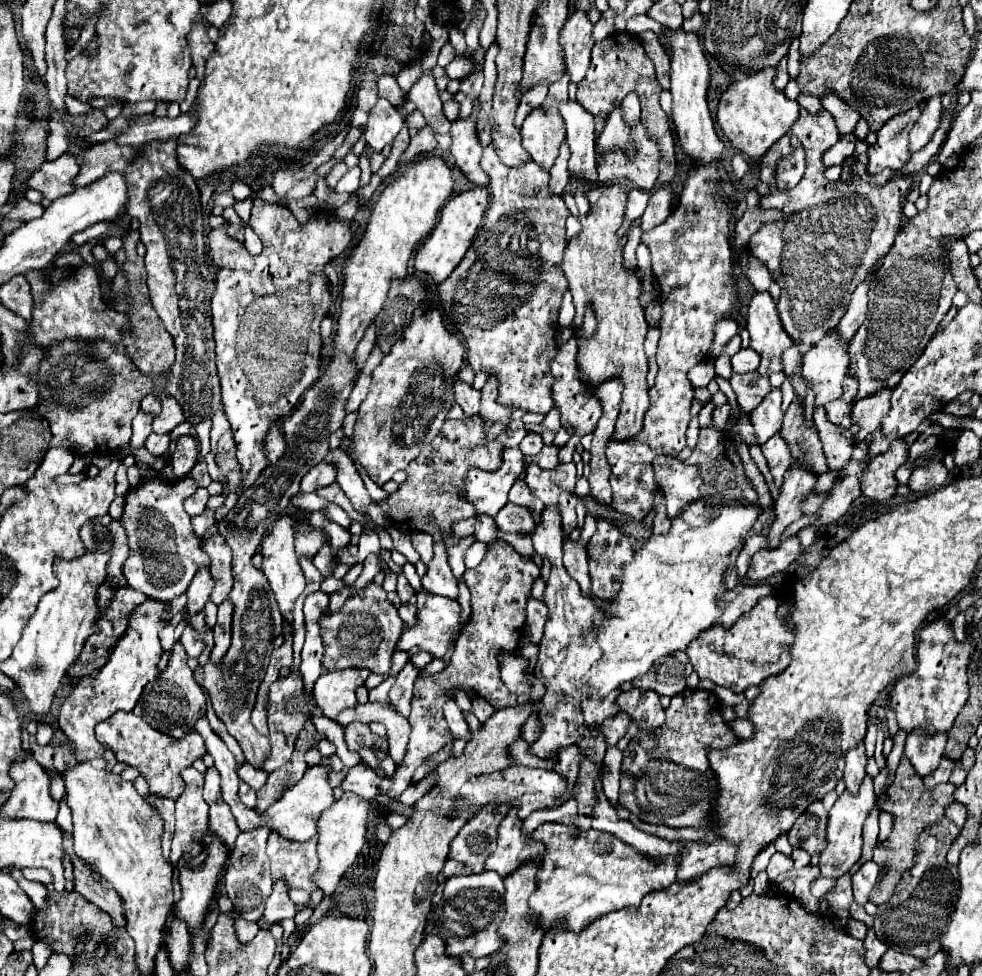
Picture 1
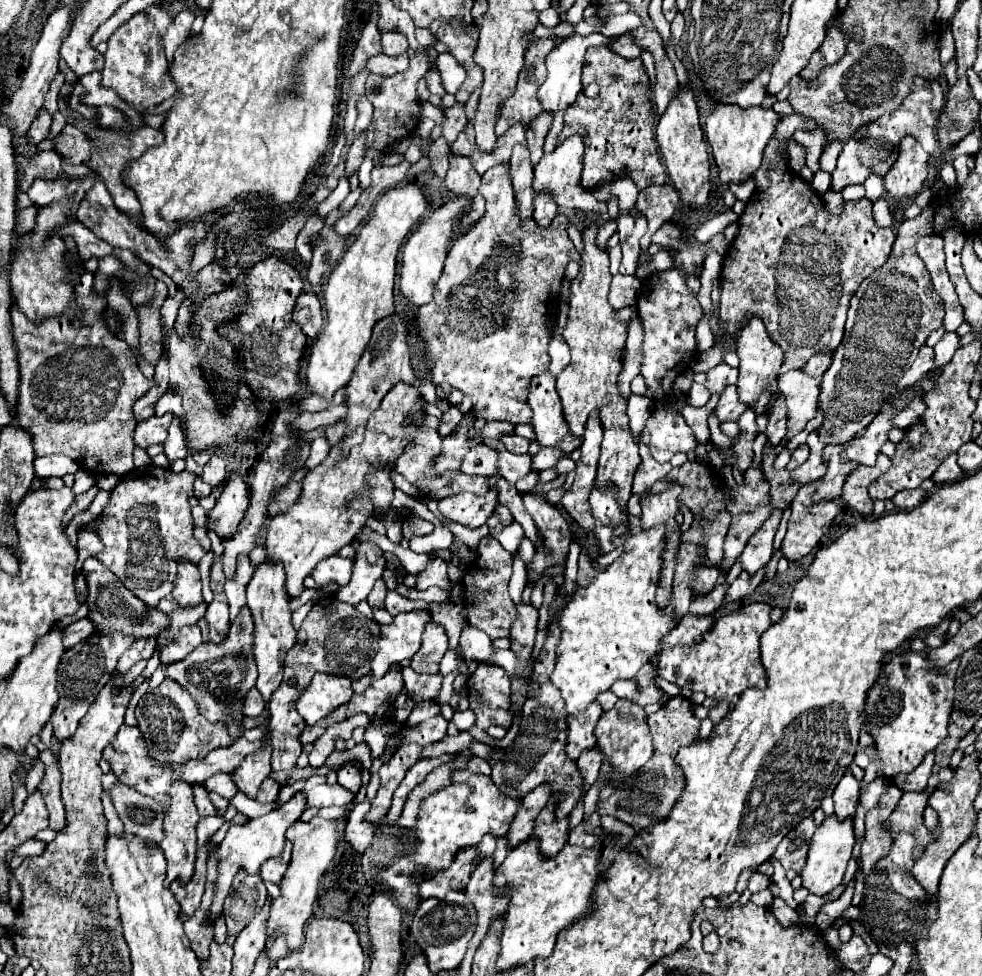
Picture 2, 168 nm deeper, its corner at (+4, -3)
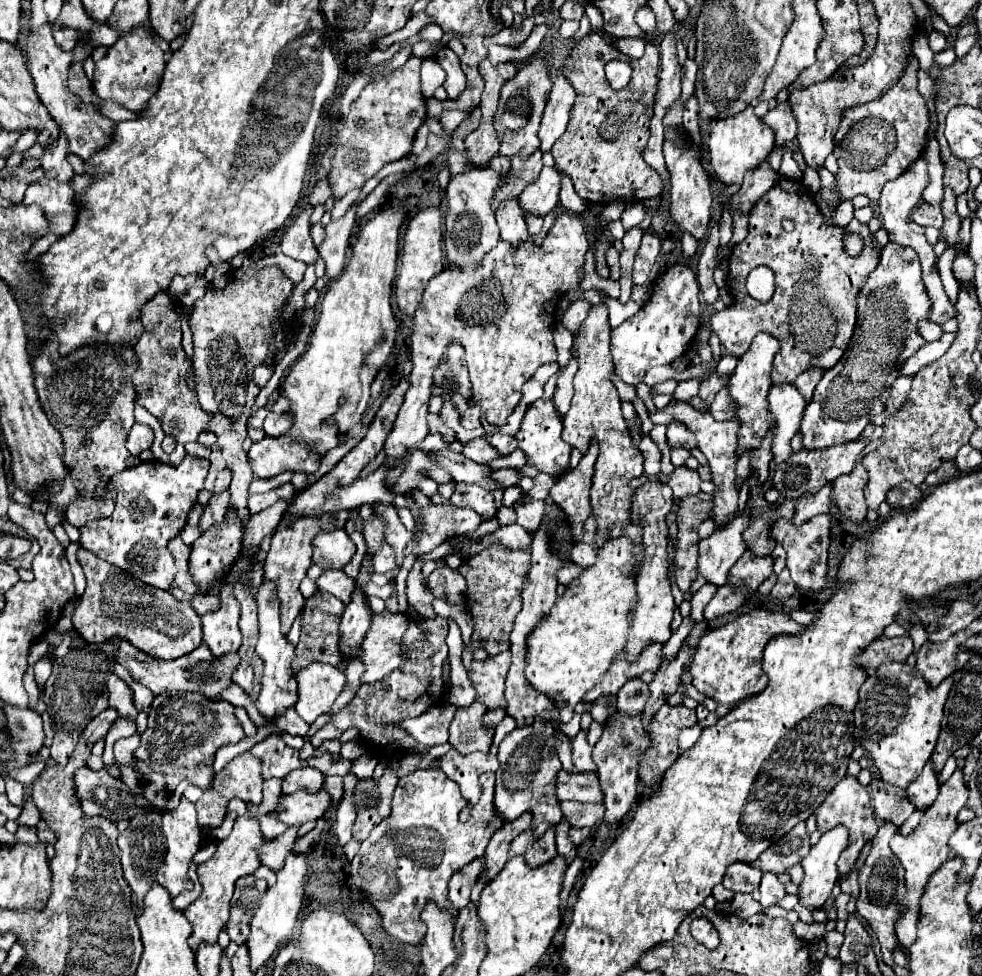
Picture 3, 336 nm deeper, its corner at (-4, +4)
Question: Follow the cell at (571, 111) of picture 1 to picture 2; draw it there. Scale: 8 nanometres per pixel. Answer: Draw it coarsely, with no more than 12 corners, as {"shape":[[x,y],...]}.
{"shape":[[570,136],[534,168],[536,192],[554,192],[562,208],[596,212],[606,204],[586,192],[582,138]]}

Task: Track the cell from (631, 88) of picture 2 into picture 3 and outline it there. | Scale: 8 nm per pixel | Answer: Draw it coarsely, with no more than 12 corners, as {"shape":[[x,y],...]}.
{"shape":[[600,33],[580,39],[566,77],[578,91],[556,167],[592,205],[662,191],[644,163],[660,53],[624,59]]}

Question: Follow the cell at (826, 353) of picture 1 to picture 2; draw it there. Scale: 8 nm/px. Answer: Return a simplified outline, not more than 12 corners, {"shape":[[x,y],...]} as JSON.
{"shape":[[802,370],[778,376],[788,434],[818,412],[822,376]]}

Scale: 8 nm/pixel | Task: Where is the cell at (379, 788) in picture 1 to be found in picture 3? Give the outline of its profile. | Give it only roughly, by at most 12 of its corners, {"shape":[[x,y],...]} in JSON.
{"shape":[[306,791],[282,793],[276,805],[278,821],[286,825],[322,817],[330,795]]}

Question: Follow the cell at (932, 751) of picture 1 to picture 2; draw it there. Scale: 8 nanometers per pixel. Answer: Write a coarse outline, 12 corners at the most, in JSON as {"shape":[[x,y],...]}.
{"shape":[[926,754],[922,764],[910,774],[894,778],[902,790],[924,790],[932,774],[934,754]]}

